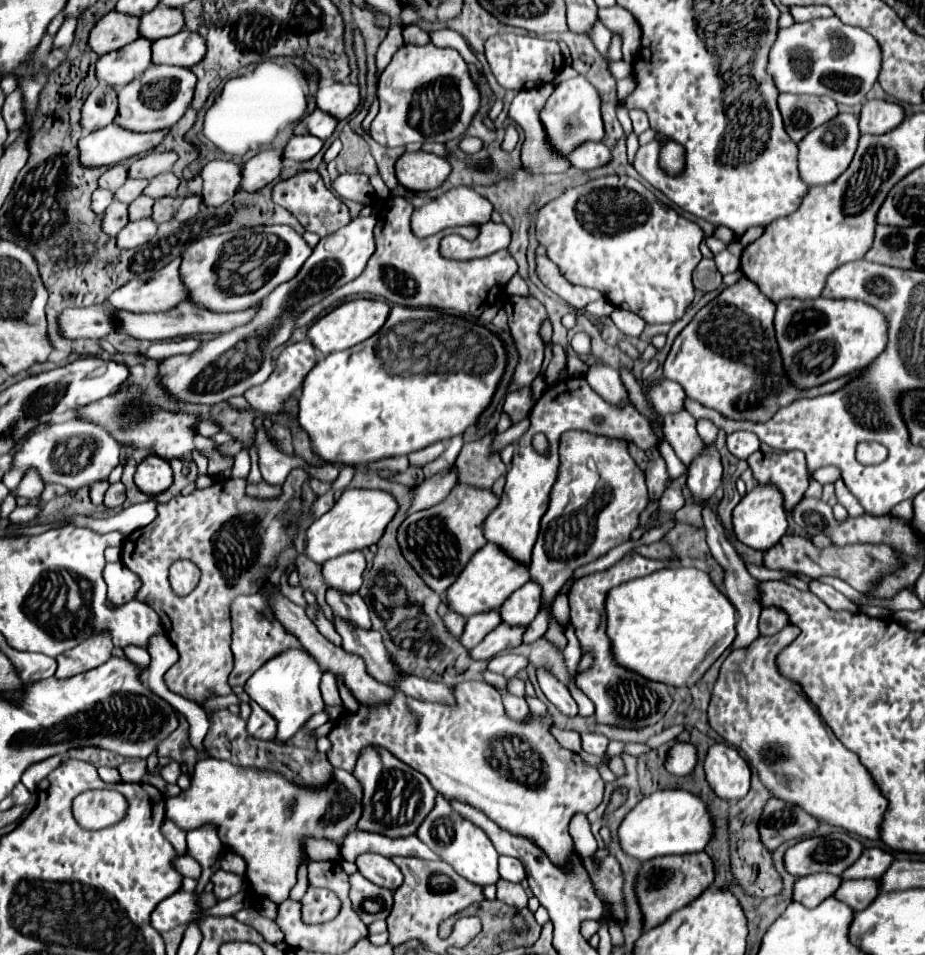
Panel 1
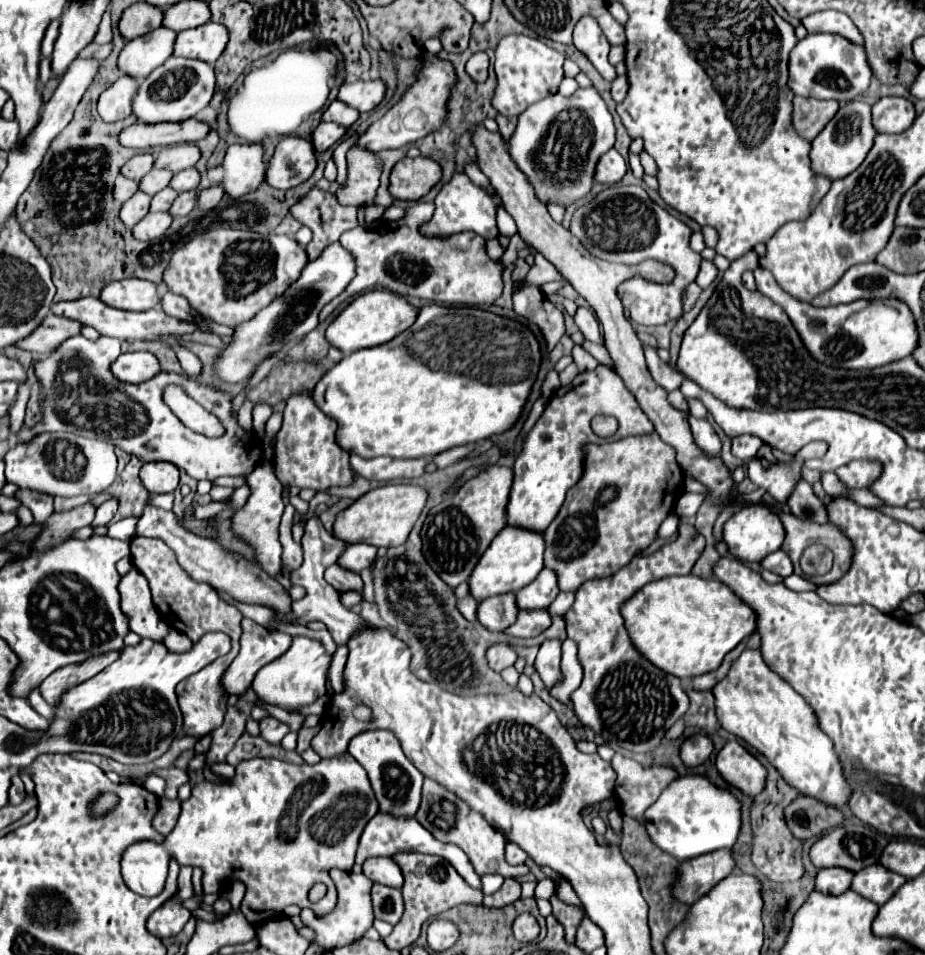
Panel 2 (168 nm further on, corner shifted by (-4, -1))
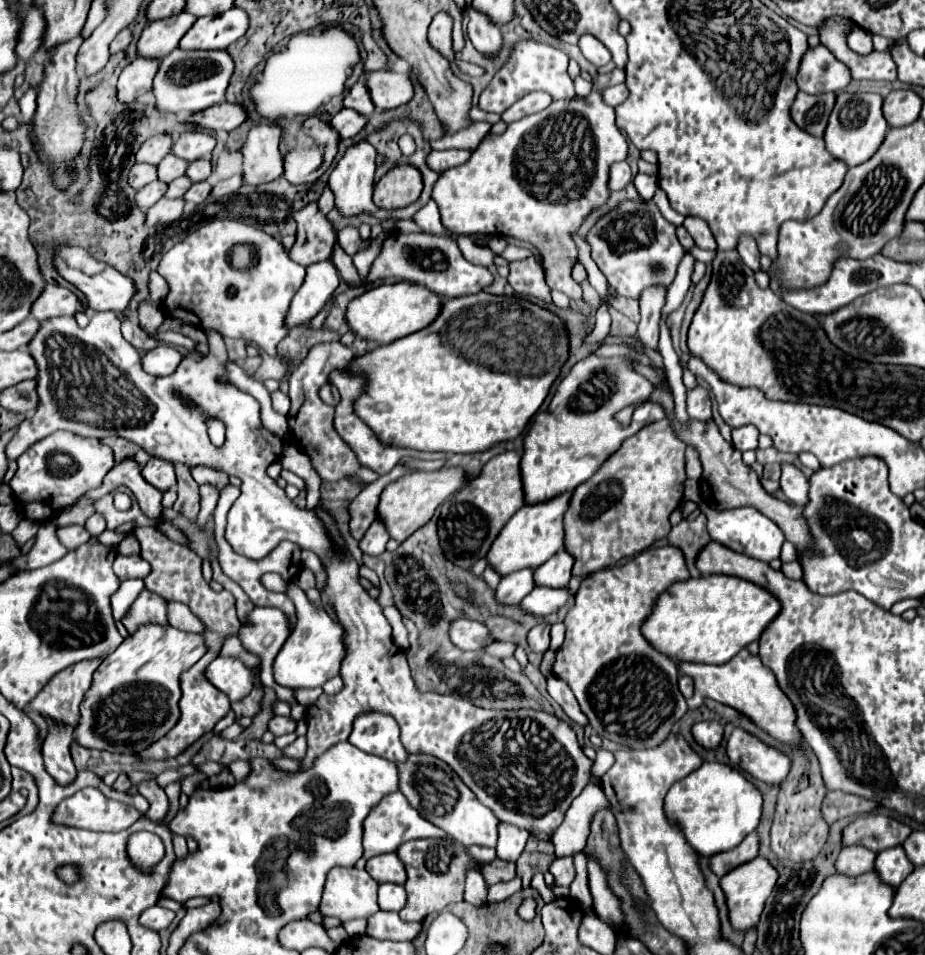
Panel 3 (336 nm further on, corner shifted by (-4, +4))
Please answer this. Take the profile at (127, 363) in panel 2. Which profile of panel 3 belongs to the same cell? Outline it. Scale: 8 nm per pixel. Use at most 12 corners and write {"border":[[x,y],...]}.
{"border":[[176,347],[142,353],[150,375],[172,375],[184,355]]}

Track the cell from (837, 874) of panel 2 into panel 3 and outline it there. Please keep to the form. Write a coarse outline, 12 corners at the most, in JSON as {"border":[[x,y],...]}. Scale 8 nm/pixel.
{"border":[[844,847],[838,873],[862,875],[874,869],[876,853],[866,847]]}

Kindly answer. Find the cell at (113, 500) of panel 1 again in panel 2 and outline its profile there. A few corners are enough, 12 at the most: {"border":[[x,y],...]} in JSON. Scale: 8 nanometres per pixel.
{"border":[[116,498],[98,506],[92,526],[106,526],[118,510]]}

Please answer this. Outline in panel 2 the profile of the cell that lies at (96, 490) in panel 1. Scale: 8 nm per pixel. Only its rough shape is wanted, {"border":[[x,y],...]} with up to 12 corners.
{"border":[[92,502],[46,520],[34,550],[44,550],[90,526],[96,514]]}

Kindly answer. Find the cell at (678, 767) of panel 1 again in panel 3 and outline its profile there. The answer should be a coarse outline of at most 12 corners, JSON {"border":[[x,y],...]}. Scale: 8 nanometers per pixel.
{"border":[[702,721],[692,733],[704,749],[724,739],[724,725]]}

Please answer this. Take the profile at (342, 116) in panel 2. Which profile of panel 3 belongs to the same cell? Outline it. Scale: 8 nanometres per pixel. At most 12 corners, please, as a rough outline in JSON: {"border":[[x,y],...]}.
{"border":[[364,79],[344,97],[344,107],[370,115],[374,103]]}

